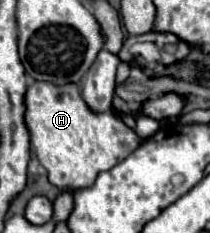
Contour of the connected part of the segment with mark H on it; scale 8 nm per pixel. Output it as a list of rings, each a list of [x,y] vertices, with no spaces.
[[[38,80],[28,86],[24,104],[24,122],[30,132],[30,144],[36,150],[40,164],[48,170],[48,180],[58,188],[76,190],[90,186],[98,172],[110,170],[140,144],[136,132],[114,114],[90,110],[78,84],[56,86]]]

